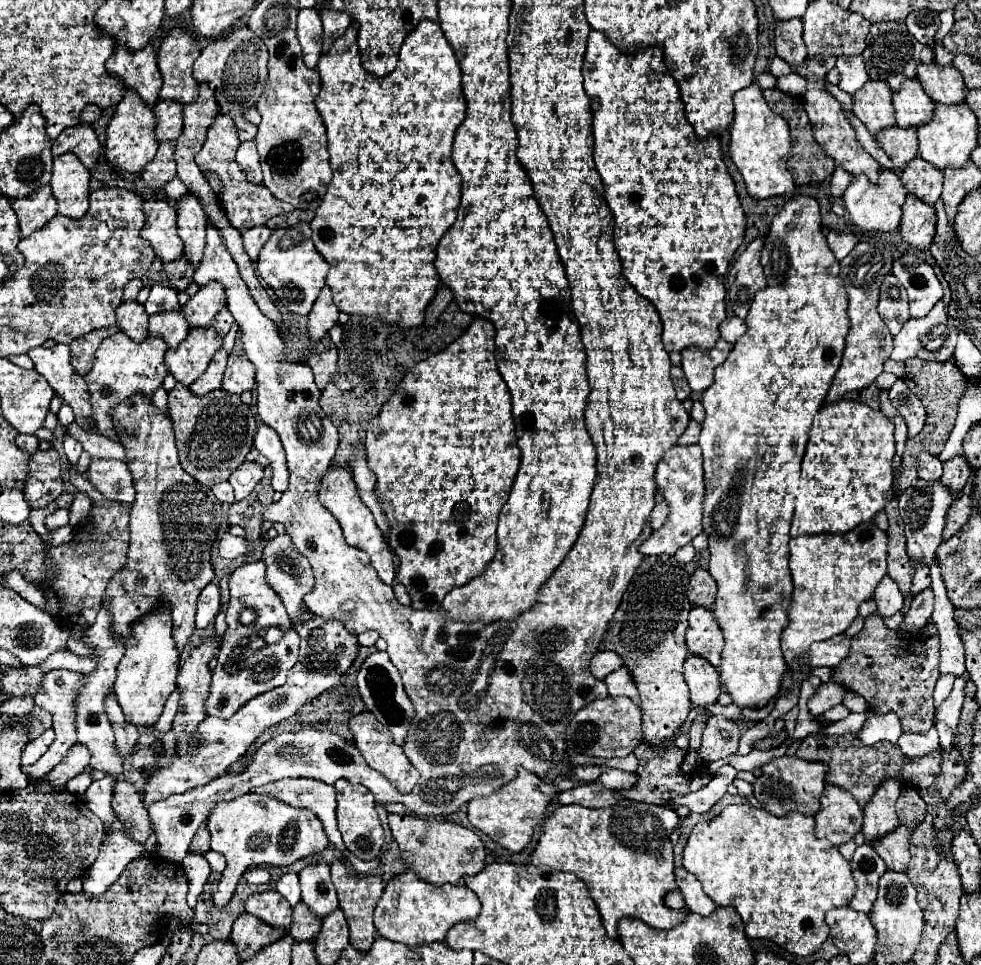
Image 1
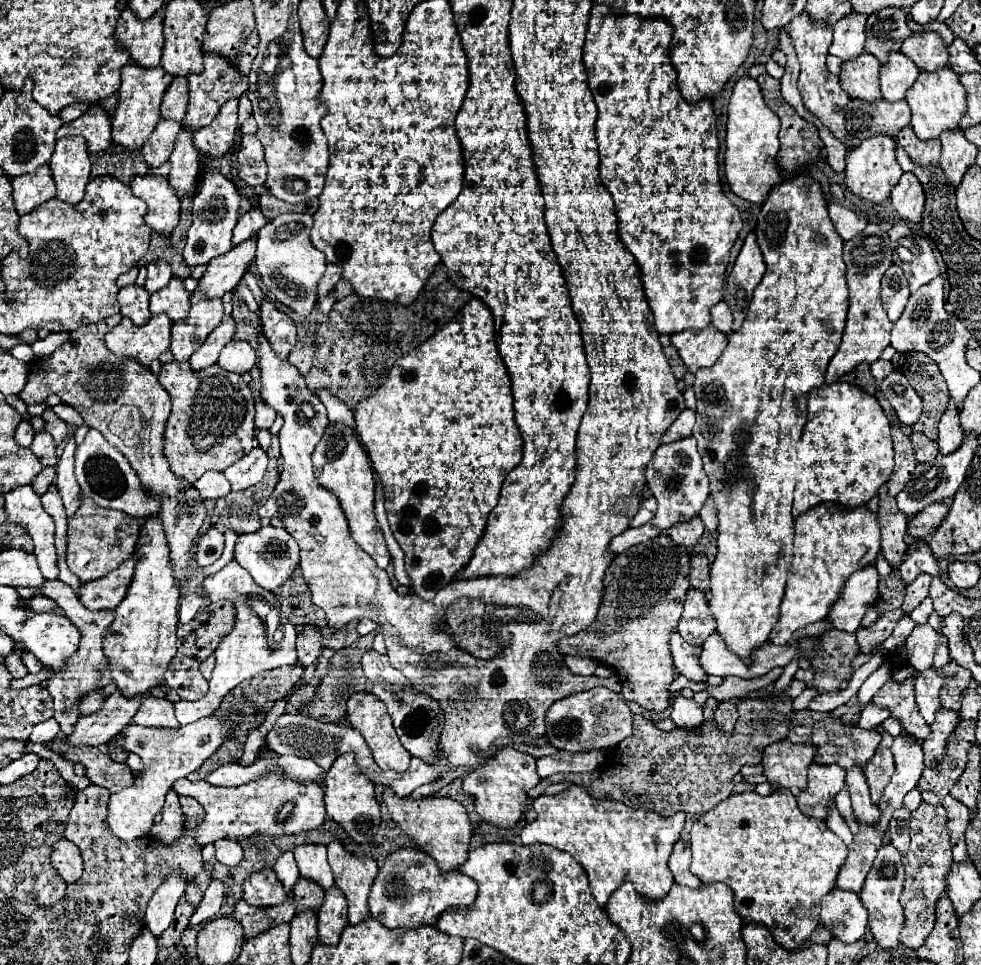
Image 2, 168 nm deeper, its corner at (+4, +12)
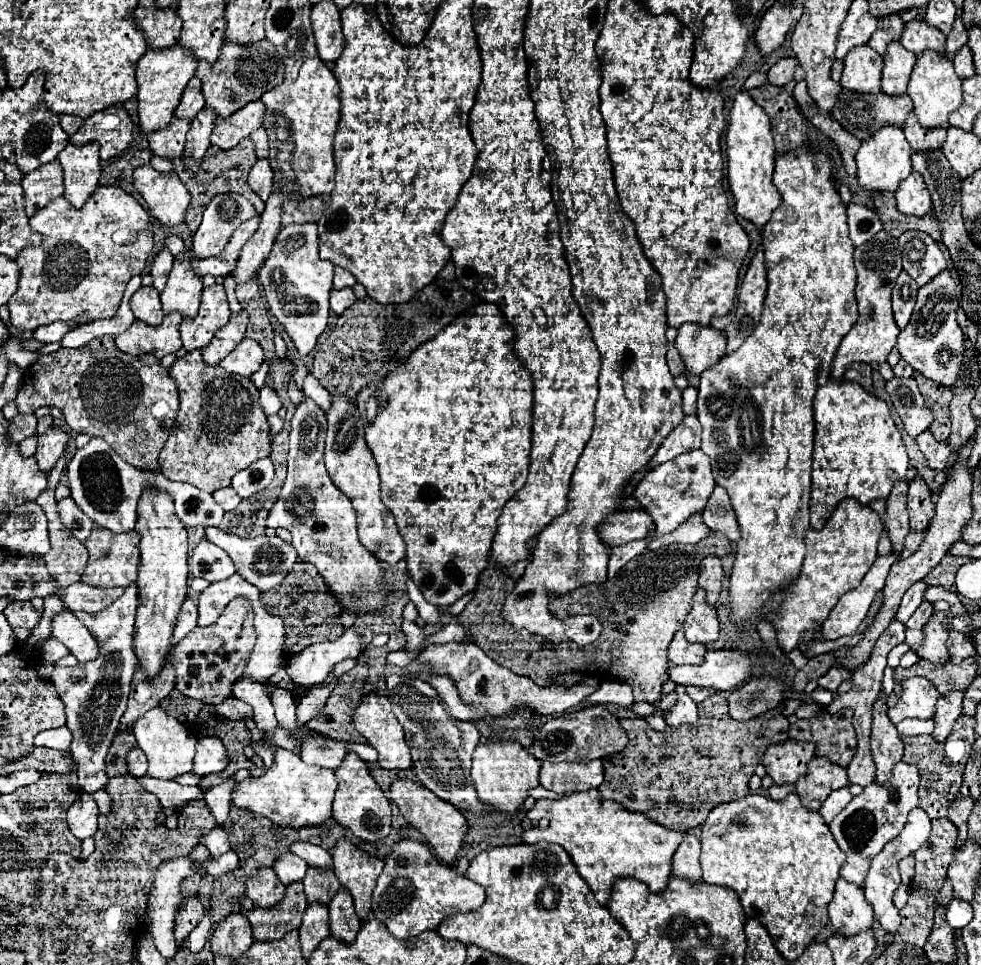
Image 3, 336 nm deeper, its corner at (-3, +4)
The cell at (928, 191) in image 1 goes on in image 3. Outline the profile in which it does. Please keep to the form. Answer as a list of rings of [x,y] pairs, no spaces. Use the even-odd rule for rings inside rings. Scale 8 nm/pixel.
[[[913,111],[907,115],[903,133],[905,133],[909,145],[913,147],[913,151],[939,149],[945,143],[945,129],[923,129]]]

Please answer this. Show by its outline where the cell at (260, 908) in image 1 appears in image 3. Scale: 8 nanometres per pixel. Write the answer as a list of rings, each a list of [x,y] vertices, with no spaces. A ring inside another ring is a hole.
[[[273,869],[255,871],[245,887],[245,895],[253,901],[255,907],[273,907],[285,895],[285,885],[279,881]]]

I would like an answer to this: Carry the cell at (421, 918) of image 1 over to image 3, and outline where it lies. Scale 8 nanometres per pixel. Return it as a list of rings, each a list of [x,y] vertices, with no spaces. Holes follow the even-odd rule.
[[[401,839],[385,857],[385,869],[373,891],[373,915],[399,939],[421,935],[427,929],[437,929],[439,923],[457,913],[477,911],[485,901],[485,889],[459,875],[451,865],[439,861],[427,845],[415,839]]]

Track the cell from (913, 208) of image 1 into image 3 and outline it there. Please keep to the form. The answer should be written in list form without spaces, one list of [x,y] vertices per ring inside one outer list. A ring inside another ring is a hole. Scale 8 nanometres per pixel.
[[[911,173],[895,191],[897,207],[905,215],[925,215],[931,211],[931,197],[925,187],[925,181],[919,173]]]

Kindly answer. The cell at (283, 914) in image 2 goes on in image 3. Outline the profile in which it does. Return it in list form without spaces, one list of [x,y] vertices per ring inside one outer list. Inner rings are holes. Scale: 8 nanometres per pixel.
[[[297,881],[285,889],[283,901],[271,909],[255,907],[247,913],[247,919],[253,927],[253,937],[257,941],[263,939],[281,939],[285,933],[299,929],[301,917],[307,909],[307,899],[303,893],[303,883]]]

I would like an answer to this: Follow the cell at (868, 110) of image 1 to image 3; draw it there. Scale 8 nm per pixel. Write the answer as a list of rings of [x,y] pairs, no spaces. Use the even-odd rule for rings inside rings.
[[[859,45],[847,53],[843,59],[843,75],[841,85],[845,89],[861,91],[861,93],[879,93],[881,91],[881,69],[883,57],[875,53],[869,45]]]

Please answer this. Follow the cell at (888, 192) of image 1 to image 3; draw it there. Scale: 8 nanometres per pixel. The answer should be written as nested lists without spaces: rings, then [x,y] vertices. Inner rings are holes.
[[[885,125],[883,129],[875,131],[871,139],[863,141],[859,147],[855,161],[857,161],[857,179],[863,187],[871,191],[895,191],[903,179],[911,173],[911,145],[907,143],[903,131],[897,125]]]

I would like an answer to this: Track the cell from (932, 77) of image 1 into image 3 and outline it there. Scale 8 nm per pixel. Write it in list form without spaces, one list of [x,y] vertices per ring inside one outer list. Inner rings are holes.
[[[913,19],[901,33],[901,45],[915,55],[921,55],[925,49],[945,53],[945,35],[939,29],[927,25],[923,19]]]

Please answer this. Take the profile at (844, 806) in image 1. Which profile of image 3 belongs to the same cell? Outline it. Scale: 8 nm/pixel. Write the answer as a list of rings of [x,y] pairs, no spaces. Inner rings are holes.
[[[813,757],[807,763],[807,775],[799,779],[799,783],[795,783],[797,787],[797,795],[801,799],[801,803],[811,809],[811,811],[819,811],[821,803],[827,799],[827,795],[833,789],[841,789],[849,783],[847,779],[847,771],[831,761],[827,761],[827,757]]]

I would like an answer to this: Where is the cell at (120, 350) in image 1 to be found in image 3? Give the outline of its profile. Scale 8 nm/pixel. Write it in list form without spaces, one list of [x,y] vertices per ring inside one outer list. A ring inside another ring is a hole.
[[[169,313],[163,317],[163,323],[157,327],[145,325],[143,321],[135,321],[125,333],[121,333],[115,343],[123,353],[129,355],[145,355],[151,353],[163,359],[169,353],[177,353],[181,349],[179,323],[181,313]]]

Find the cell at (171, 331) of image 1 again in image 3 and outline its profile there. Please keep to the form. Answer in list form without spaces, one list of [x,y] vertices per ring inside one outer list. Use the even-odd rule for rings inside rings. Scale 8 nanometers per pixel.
[[[183,253],[183,257],[175,257],[175,265],[161,293],[163,313],[179,311],[183,317],[195,317],[201,303],[201,291],[203,283],[201,277],[193,273],[189,255]]]

